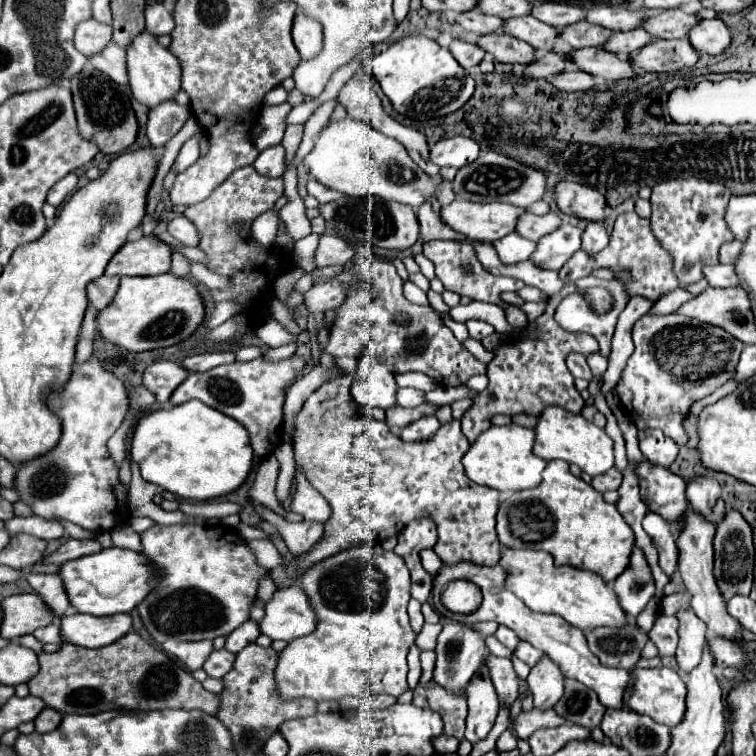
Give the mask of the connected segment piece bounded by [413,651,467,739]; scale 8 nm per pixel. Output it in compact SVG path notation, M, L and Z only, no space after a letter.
M423 651L421 653L421 679L413 689L413 705L427 707L441 715L443 719L443 733L463 739L465 733L465 717L467 717L467 697L465 695L451 695L451 691L443 691L431 675L435 665L435 653Z

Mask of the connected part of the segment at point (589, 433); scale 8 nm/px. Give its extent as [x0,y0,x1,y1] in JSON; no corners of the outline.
[533,405,613,477]

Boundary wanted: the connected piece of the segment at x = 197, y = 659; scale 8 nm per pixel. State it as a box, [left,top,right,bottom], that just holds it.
[163,641,213,671]

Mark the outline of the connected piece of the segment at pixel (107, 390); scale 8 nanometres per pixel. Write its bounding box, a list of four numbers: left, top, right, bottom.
[13,355,129,531]

